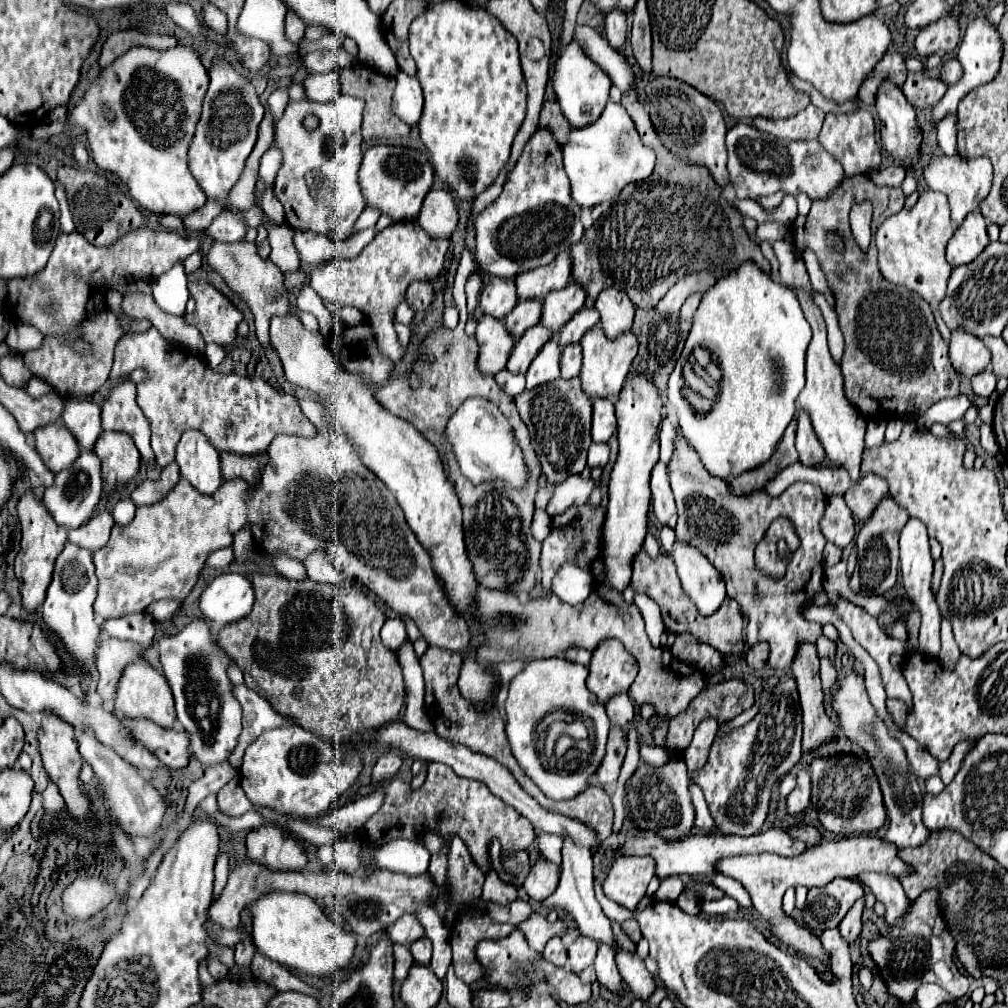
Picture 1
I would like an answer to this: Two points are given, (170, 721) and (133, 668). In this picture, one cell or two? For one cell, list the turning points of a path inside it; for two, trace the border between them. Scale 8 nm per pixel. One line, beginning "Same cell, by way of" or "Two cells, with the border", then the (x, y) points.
Same cell, by way of (145, 695)

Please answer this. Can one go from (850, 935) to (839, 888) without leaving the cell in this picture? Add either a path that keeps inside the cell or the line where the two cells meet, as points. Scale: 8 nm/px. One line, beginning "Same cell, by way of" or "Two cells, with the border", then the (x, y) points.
Two cells, with the border (838, 928), (839, 922), (842, 922), (846, 913), (852, 908), (852, 905), (864, 896)

